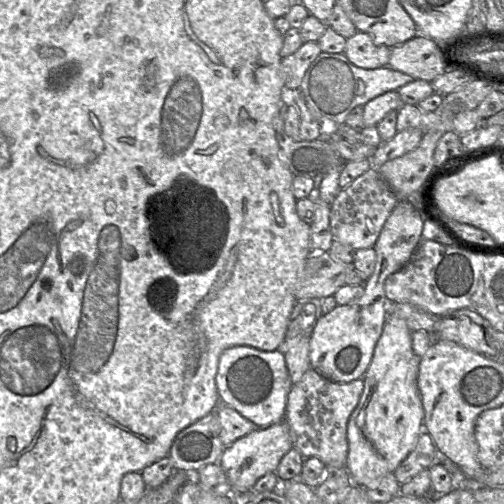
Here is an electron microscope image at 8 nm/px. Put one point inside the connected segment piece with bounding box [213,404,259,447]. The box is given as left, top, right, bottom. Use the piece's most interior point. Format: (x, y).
(233, 425)

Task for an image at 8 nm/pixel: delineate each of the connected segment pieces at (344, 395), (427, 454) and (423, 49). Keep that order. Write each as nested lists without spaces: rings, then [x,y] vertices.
[[[309,368],[300,381],[292,385],[286,401],[285,422],[293,447],[304,457],[317,457],[326,466],[345,467],[348,455],[347,423],[363,392],[363,378],[337,383]]]
[[[429,433],[419,434],[415,447],[394,471],[396,480],[403,484],[438,461],[438,449]]]
[[[415,37],[391,48],[389,67],[412,76],[415,80],[432,82],[443,74],[444,67],[440,45],[430,37]]]

